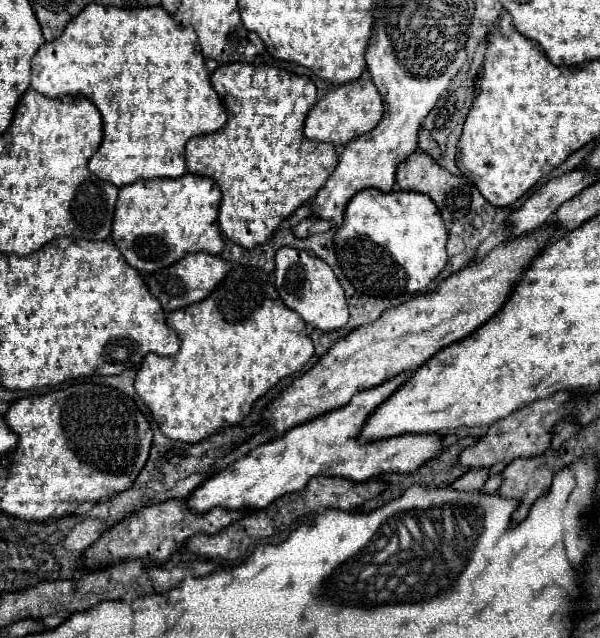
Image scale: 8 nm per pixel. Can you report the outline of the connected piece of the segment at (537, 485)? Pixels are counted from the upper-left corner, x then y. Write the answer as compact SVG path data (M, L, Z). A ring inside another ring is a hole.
M550 455L516 459L502 471L502 485L496 495L516 499L518 507L512 513L512 527L516 527L532 507L532 503L550 491Z

